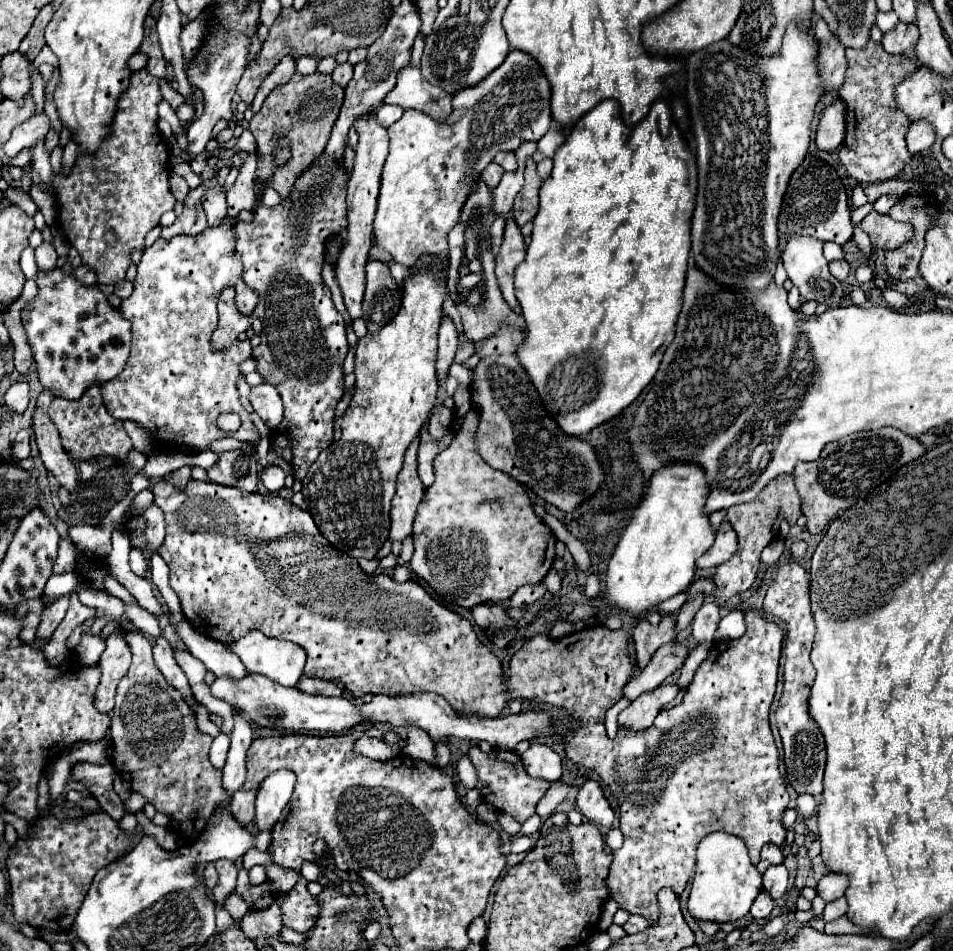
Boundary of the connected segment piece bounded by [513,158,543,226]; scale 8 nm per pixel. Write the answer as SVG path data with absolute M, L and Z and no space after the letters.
M529 158L527 168L525 168L525 186L521 188L513 204L513 218L519 226L531 222L539 210L539 188L543 180L539 178L535 166L537 164Z

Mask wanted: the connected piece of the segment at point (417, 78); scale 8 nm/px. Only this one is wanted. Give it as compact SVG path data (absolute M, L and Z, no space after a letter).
M413 66L401 70L397 86L385 96L385 104L429 112L435 122L445 122L451 116L451 96L441 88L433 88L433 84L425 84L425 80L421 80L421 70Z

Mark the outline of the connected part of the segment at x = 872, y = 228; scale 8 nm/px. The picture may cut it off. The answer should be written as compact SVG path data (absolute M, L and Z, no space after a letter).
M871 210L861 220L861 228L869 234L873 248L883 248L883 250L897 248L901 246L901 242L913 236L913 228L909 228L909 224L895 222L887 214L879 214L875 210Z

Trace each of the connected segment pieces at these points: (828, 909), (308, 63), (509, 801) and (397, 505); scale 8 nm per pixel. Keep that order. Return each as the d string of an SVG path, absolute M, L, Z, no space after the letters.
M837 898L833 902L829 902L821 914L823 922L829 922L829 920L835 920L839 916L843 916L847 912L847 900L845 898Z
M301 56L297 60L297 72L301 74L313 74L317 70L317 56Z
M473 744L469 748L467 756L471 758L471 762L477 770L477 790L487 804L491 804L493 808L497 808L503 814L513 816L517 822L523 822L535 814L535 804L547 792L549 782L531 778L525 772L519 754L515 754L511 750L491 750L489 754L485 754L485 752L481 752L481 748L477 744Z
M419 440L407 448L403 470L397 476L397 492L391 504L391 542L403 542L413 534L413 522L425 492L425 486L417 476L417 448Z

